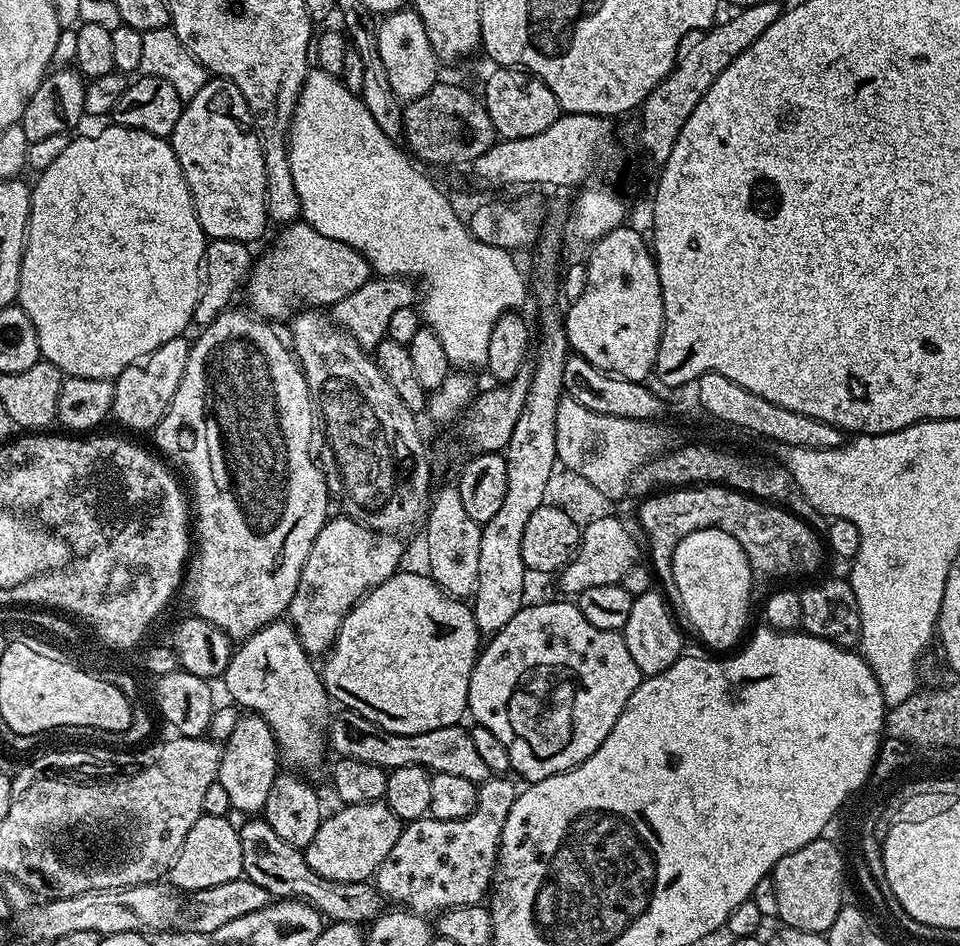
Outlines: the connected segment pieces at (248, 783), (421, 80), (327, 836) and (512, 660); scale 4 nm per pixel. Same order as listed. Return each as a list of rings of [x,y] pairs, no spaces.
[[[255,714],[241,715],[238,726],[234,726],[234,734],[222,744],[224,753],[219,764],[217,783],[225,787],[233,809],[238,813],[246,812],[252,816],[264,809],[266,797],[273,789],[274,778],[280,771],[276,739],[270,726],[261,716]]]
[[[405,6],[398,12],[387,13],[377,23],[376,33],[378,58],[382,58],[382,66],[386,66],[386,75],[390,77],[390,86],[401,101],[422,98],[422,94],[426,94],[438,83],[438,61],[430,46],[430,38],[426,38],[426,26],[416,11]]]
[[[383,800],[345,804],[337,809],[333,816],[325,815],[321,819],[318,834],[314,834],[314,839],[302,849],[304,858],[310,870],[324,879],[338,883],[371,881],[386,854],[394,850],[394,842],[398,842],[402,822]]]
[[[548,600],[545,604],[531,604],[520,608],[518,614],[514,614],[514,618],[510,618],[510,622],[506,622],[506,626],[502,626],[502,630],[494,633],[481,647],[480,655],[476,657],[474,670],[470,674],[470,690],[468,691],[470,716],[476,719],[475,723],[479,727],[490,730],[490,734],[494,734],[494,738],[498,738],[498,742],[502,742],[502,746],[506,746],[506,754],[512,763],[511,771],[517,772],[515,775],[521,781],[524,779],[524,782],[535,782],[542,778],[550,778],[554,774],[562,774],[566,770],[578,766],[586,758],[590,758],[590,754],[594,754],[594,750],[598,750],[598,746],[602,746],[602,742],[606,742],[606,734],[610,734],[610,730],[614,730],[614,722],[618,722],[618,714],[622,714],[626,702],[630,702],[630,694],[634,694],[634,690],[638,690],[642,679],[638,666],[634,663],[634,658],[630,658],[630,650],[626,650],[623,635],[620,632],[602,630],[598,626],[586,622],[586,614],[582,614],[579,603],[567,604],[564,600]]]

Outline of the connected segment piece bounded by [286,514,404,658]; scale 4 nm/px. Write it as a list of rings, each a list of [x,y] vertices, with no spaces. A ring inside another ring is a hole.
[[[343,514],[333,515],[324,523],[318,538],[314,538],[314,546],[310,546],[310,558],[306,558],[306,566],[302,566],[302,578],[298,578],[298,590],[294,590],[294,598],[286,613],[309,656],[323,657],[335,642],[338,630],[350,609],[371,588],[377,588],[398,571],[401,567],[400,559],[404,556],[404,544],[400,539],[399,535],[376,532]]]

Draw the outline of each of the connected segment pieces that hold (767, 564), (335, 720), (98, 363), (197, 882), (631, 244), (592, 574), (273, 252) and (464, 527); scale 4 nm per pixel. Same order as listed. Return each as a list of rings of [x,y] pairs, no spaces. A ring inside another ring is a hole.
[[[718,484],[657,492],[643,497],[639,504],[640,524],[648,539],[647,559],[657,577],[667,577],[671,573],[674,548],[682,538],[686,538],[686,534],[707,528],[717,528],[733,536],[738,546],[742,546],[753,573],[760,574],[764,568],[770,579],[780,580],[776,582],[787,581],[784,580],[787,576],[810,575],[824,556],[821,537],[819,540],[816,537],[819,535],[799,516],[787,508],[757,500],[755,496],[745,496],[743,492]]]
[[[340,710],[331,717],[330,727],[326,732],[326,744],[337,753],[337,757],[358,762],[370,762],[385,770],[402,766],[422,766],[435,774],[455,774],[458,778],[466,778],[477,786],[488,779],[490,773],[486,761],[479,756],[474,746],[471,731],[460,724],[442,726],[438,730],[426,730],[426,734],[394,734],[390,730],[382,730],[374,722],[362,718],[362,714]]]
[[[112,124],[107,127],[102,129],[101,132],[94,133],[93,136],[80,136],[77,140],[76,137],[69,139],[66,150],[62,155],[51,166],[46,166],[46,170],[35,177],[36,184],[33,183],[31,185],[32,205],[30,206],[30,214],[28,215],[28,234],[24,242],[24,257],[22,258],[22,266],[20,267],[18,307],[26,310],[30,322],[34,322],[34,330],[38,334],[38,346],[40,347],[41,357],[49,360],[54,366],[58,366],[65,377],[77,376],[78,378],[102,378],[103,380],[115,381],[116,377],[122,374],[122,370],[126,370],[126,366],[143,360],[145,356],[150,355],[154,350],[158,350],[158,346],[166,346],[166,342],[170,342],[175,336],[184,336],[187,333],[188,324],[191,325],[193,323],[192,315],[194,314],[194,306],[198,306],[198,302],[200,301],[206,237],[202,226],[198,222],[198,214],[194,210],[192,195],[188,189],[186,178],[182,174],[182,166],[174,154],[171,143],[163,136],[146,134],[142,130],[134,130],[133,128],[123,128],[121,124]]]
[[[201,815],[194,822],[194,826],[190,826],[190,834],[186,834],[186,838],[182,842],[180,852],[176,856],[176,860],[172,863],[170,869],[171,887],[179,890],[181,893],[195,894],[202,890],[210,890],[210,886],[222,886],[222,882],[230,882],[231,880],[239,880],[244,876],[242,864],[242,849],[239,842],[239,834],[237,825],[231,824],[228,816],[206,816]]]
[[[621,226],[610,230],[610,234],[591,245],[592,257],[586,260],[586,290],[582,298],[567,305],[568,314],[563,317],[563,322],[568,343],[575,355],[586,358],[595,368],[609,374],[623,376],[625,380],[644,382],[648,375],[653,375],[656,366],[660,335],[664,329],[664,303],[649,241],[643,240],[634,229],[628,227]]]
[[[611,514],[598,518],[597,521],[587,521],[583,525],[576,557],[558,573],[562,591],[578,594],[582,590],[590,590],[590,586],[619,584],[623,581],[626,570],[637,564],[636,540],[628,533],[627,526],[616,516]]]
[[[293,222],[279,229],[280,237],[272,244],[272,249],[264,257],[255,261],[254,267],[246,281],[248,292],[247,307],[255,315],[269,321],[287,321],[297,310],[305,306],[331,306],[342,302],[346,294],[354,294],[368,280],[373,279],[372,265],[354,246],[346,246],[346,242],[338,242],[334,238],[326,238],[326,234],[318,234],[309,224]]]
[[[455,483],[444,484],[440,489],[438,488],[435,489],[434,495],[431,497],[430,507],[426,513],[426,525],[428,524],[428,529],[424,532],[424,544],[428,547],[426,572],[431,576],[433,582],[449,596],[468,598],[475,593],[478,582],[478,546],[482,546],[480,537],[482,526],[478,522],[474,522],[474,518],[470,518],[470,514],[466,514],[466,509],[462,507],[460,489]]]

